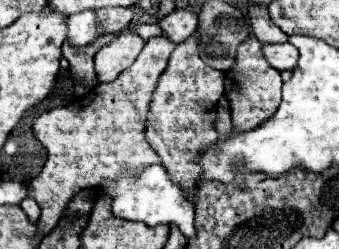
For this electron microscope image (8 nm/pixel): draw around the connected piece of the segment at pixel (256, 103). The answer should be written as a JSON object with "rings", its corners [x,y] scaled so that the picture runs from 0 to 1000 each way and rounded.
{"rings":[[[737,145],[726,169],[708,177],[690,281],[678,281],[667,297],[661,345],[667,345],[661,378],[673,386],[673,402],[684,418],[684,434],[678,434],[684,506],[690,506],[684,538],[696,538],[696,522],[743,522],[749,506],[779,498],[791,474],[802,474],[802,458],[826,426],[826,378],[832,378],[826,289],[785,249],[785,233],[773,217],[773,177],[749,145]]]}

